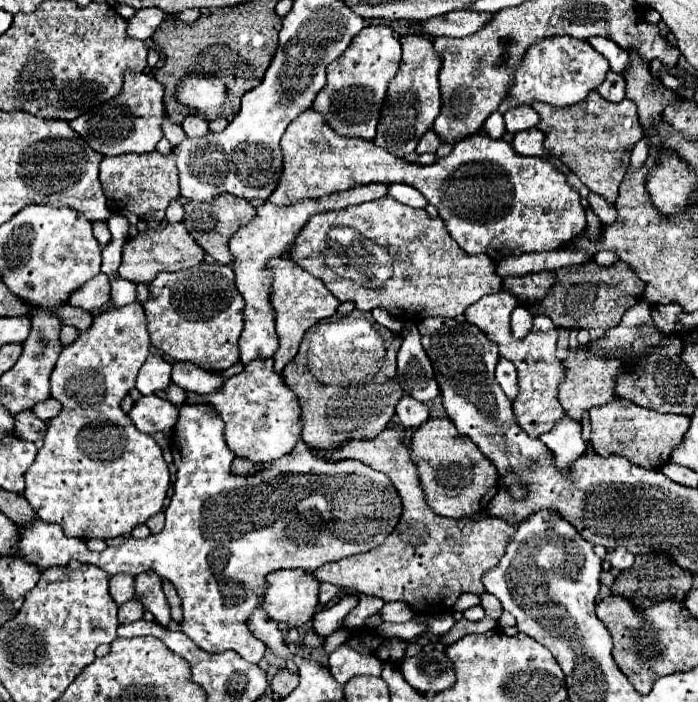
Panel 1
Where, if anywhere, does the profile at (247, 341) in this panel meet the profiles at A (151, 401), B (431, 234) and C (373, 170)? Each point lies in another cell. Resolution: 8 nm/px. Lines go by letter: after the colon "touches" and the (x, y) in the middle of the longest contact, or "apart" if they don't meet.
A: apart
B: touches (326, 212)
C: touches (326, 195)

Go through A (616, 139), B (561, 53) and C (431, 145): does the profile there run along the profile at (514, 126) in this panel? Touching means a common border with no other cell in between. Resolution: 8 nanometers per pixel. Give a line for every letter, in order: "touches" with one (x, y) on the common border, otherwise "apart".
A: touches (537, 114)
B: touches (516, 107)
C: apart

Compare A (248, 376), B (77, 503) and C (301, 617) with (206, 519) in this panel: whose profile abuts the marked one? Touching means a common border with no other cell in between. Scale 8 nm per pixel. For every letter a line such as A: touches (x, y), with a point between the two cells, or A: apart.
A: touches (224, 436)
B: touches (61, 528)
C: touches (278, 570)

